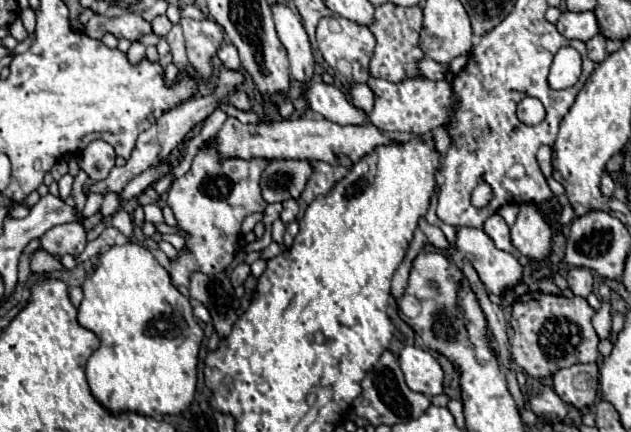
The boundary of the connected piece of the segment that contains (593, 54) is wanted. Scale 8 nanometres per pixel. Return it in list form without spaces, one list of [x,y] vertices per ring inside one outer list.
[[[597,34],[595,38],[591,38],[591,40],[587,42],[587,54],[589,54],[589,58],[591,58],[593,62],[605,60],[605,56],[607,56],[607,52],[605,52],[605,42],[607,42],[607,38],[605,38],[603,34]]]

